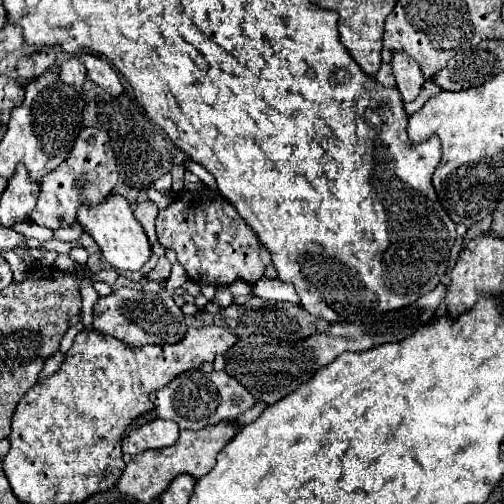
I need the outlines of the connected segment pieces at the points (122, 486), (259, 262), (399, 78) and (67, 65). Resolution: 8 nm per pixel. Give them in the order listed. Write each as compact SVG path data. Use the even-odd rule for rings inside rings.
M225 421L225 423L217 423L213 427L201 429L201 431L181 431L179 441L173 447L165 447L165 449L153 449L153 451L145 451L139 455L133 455L131 461L127 463L117 487L121 493L131 493L135 499L139 499L141 503L149 503L155 497L159 497L165 487L179 475L179 473L189 473L191 477L199 479L201 475L209 473L215 467L215 457L217 453L239 433L239 427L235 421Z
M203 187L197 193L181 191L171 205L159 211L157 239L163 247L177 253L177 259L189 279L199 285L227 287L233 281L245 281L253 285L263 277L265 267L271 265L269 251L261 245L259 237L247 227L233 205L209 187Z
M395 51L393 53L393 75L395 75L395 81L397 81L397 89L403 97L403 101L413 101L419 91L421 91L421 85L425 83L425 77L419 69L419 65L409 59L409 55L405 55L403 51Z
M71 57L61 63L61 81L67 85L73 85L77 91L81 91L81 85L85 81L85 65L81 63L79 57Z

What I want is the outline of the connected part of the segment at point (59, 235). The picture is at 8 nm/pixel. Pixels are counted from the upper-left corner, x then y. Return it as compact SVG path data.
M75 223L73 227L61 227L55 231L55 239L61 239L61 241L77 241L81 237L81 225Z

